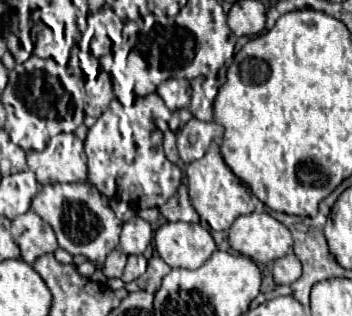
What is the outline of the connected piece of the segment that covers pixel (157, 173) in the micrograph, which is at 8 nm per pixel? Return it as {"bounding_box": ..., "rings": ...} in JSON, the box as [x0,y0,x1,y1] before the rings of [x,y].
{"bounding_box":[84,94,182,208],"rings":[[[158,94],[142,98],[142,110],[134,110],[134,130],[128,140],[118,130],[118,116],[106,110],[88,130],[84,140],[88,156],[88,180],[108,198],[120,198],[134,208],[160,208],[178,190],[182,172],[170,164],[162,150],[162,134],[167,131],[172,112]]]}

